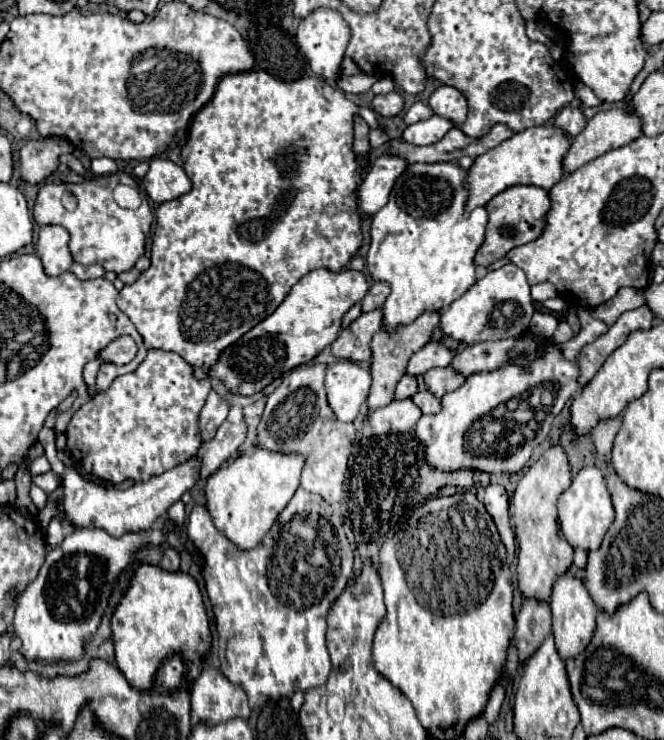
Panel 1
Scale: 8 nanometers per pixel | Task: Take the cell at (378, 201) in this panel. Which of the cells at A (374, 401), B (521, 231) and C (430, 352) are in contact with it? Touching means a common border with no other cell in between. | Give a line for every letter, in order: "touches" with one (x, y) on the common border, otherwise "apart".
A: apart
B: apart
C: apart

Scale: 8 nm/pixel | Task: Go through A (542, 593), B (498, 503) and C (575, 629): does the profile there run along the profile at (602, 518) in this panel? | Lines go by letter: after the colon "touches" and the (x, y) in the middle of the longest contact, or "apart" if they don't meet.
A: touches (557, 515)
B: apart
C: apart

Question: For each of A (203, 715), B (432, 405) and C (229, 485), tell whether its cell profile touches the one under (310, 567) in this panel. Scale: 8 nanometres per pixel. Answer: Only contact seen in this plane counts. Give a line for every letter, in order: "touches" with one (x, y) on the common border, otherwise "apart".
A: touches (238, 686)
B: apart
C: touches (228, 538)

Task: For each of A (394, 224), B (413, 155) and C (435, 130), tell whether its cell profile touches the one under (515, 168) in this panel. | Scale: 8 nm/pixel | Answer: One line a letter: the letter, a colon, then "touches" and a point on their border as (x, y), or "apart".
A: touches (467, 197)
B: touches (494, 146)
C: apart

